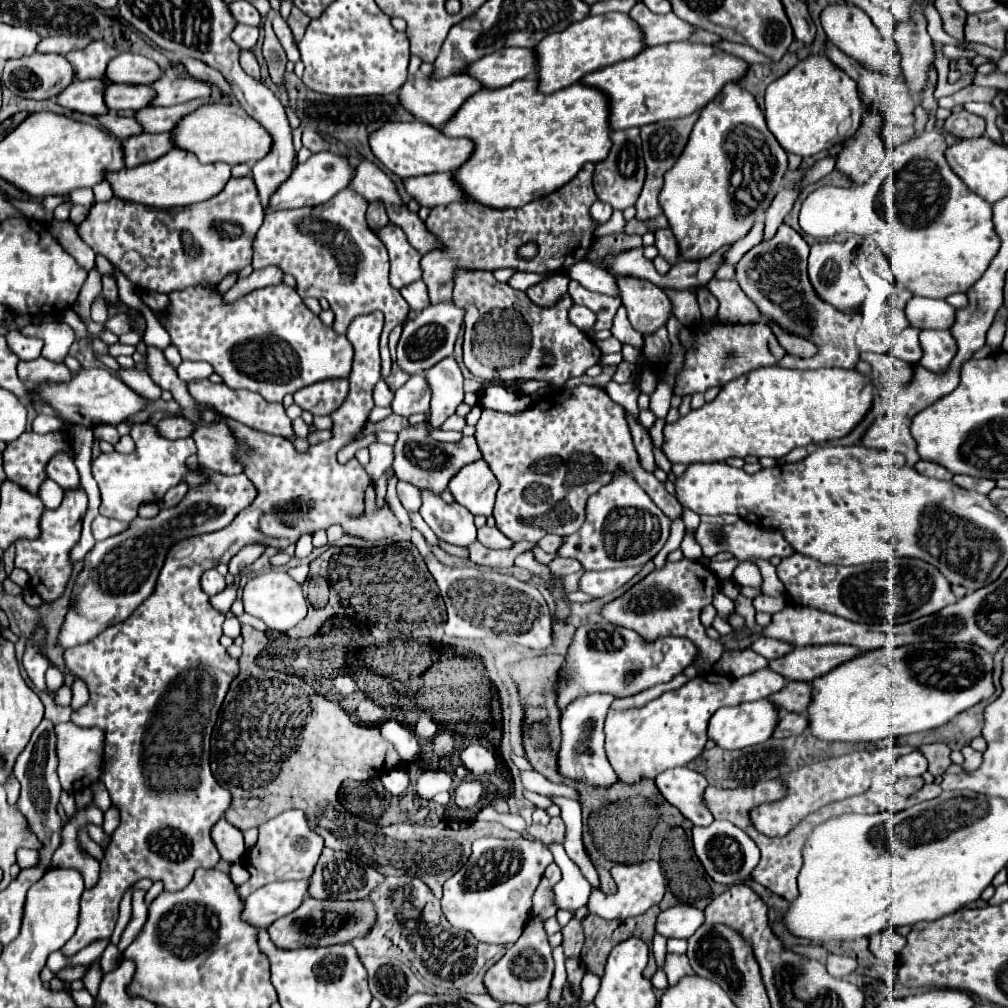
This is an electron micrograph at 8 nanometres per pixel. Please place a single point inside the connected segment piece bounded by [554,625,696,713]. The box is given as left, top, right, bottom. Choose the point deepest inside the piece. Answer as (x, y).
(601, 658)

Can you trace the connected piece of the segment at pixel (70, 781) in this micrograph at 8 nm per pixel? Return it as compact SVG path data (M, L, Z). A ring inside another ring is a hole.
M60 723L56 725L56 753L58 753L58 777L62 789L74 793L98 781L100 777L100 763L102 763L102 747L104 747L104 733L100 729L82 729L74 723Z

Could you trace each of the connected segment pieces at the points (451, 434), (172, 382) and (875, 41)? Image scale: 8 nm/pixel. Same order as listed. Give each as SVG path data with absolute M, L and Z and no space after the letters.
M433 430L430 434L434 440L441 442L456 442L463 437L460 431Z
M148 347L146 365L148 365L148 375L152 377L152 381L174 395L174 401L180 405L182 415L188 417L188 419L192 419L192 421L200 421L198 403L196 403L194 397L188 393L186 383L184 383L184 381L176 375L176 371L168 365L168 361L164 359L164 355L162 355L160 349Z
M828 5L822 15L820 15L820 21L822 21L822 27L828 35L828 39L840 47L846 55L854 57L856 61L864 63L864 65L870 65L870 69L874 71L884 71L888 73L890 77L898 79L902 77L902 69L900 69L900 57L896 53L896 45L894 41L884 41L876 29L876 25L872 23L872 19L858 7L852 7L852 5Z

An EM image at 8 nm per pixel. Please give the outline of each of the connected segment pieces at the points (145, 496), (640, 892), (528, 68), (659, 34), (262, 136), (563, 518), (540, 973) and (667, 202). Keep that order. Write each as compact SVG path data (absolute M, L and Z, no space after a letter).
M152 425L132 427L132 439L136 449L132 453L102 453L92 461L92 475L98 483L101 494L100 515L116 521L132 521L138 515L140 503L160 501L170 487L186 483L196 489L206 485L210 479L200 469L190 469L186 459L196 455L196 445L190 437L184 439L164 439Z
M646 861L638 865L616 865L612 869L612 877L616 883L616 893L606 895L602 889L592 887L590 899L588 899L588 911L604 917L604 919L626 919L626 917L636 917L650 909L654 903L660 903L666 891L664 885L664 875L660 871L660 865L656 861Z
M508 47L492 55L482 57L480 61L468 63L462 73L480 81L484 89L500 89L512 81L532 77L536 71L534 49Z
M638 1L628 15L638 23L642 31L642 43L646 47L670 43L670 41L684 41L694 31L692 25L678 19L674 13L656 15L642 1Z
M204 103L196 111L184 115L170 133L174 147L194 153L204 165L218 161L228 165L252 165L268 153L272 143L268 133L252 117L248 117L244 109L230 103Z
M578 385L574 389L550 391L546 397L538 399L530 409L522 413L500 413L492 409L482 409L474 437L478 441L482 459L488 463L500 483L494 505L496 527L512 541L536 543L548 533L570 535L580 529L580 525L584 523L584 505L588 495L606 485L616 467L626 467L628 471L632 471L638 485L670 519L682 515L682 505L676 501L676 497L672 497L652 473L644 473L644 469L640 469L636 461L636 451L632 449L626 409L614 403L600 387Z
M532 917L528 921L528 925L524 927L520 939L506 951L506 955L496 965L492 965L488 969L488 973L484 977L484 985L494 999L500 999L504 1003L532 1005L536 1001L542 1001L548 995L552 973L554 973L552 947L544 933L542 919Z
M726 83L722 93L700 111L700 119L692 129L684 153L678 157L676 165L664 175L660 205L678 241L680 259L700 261L704 257L710 257L718 249L746 237L754 221L766 213L772 199L780 191L786 169L788 169L788 155L766 127L764 115L756 105L754 97L738 83Z

